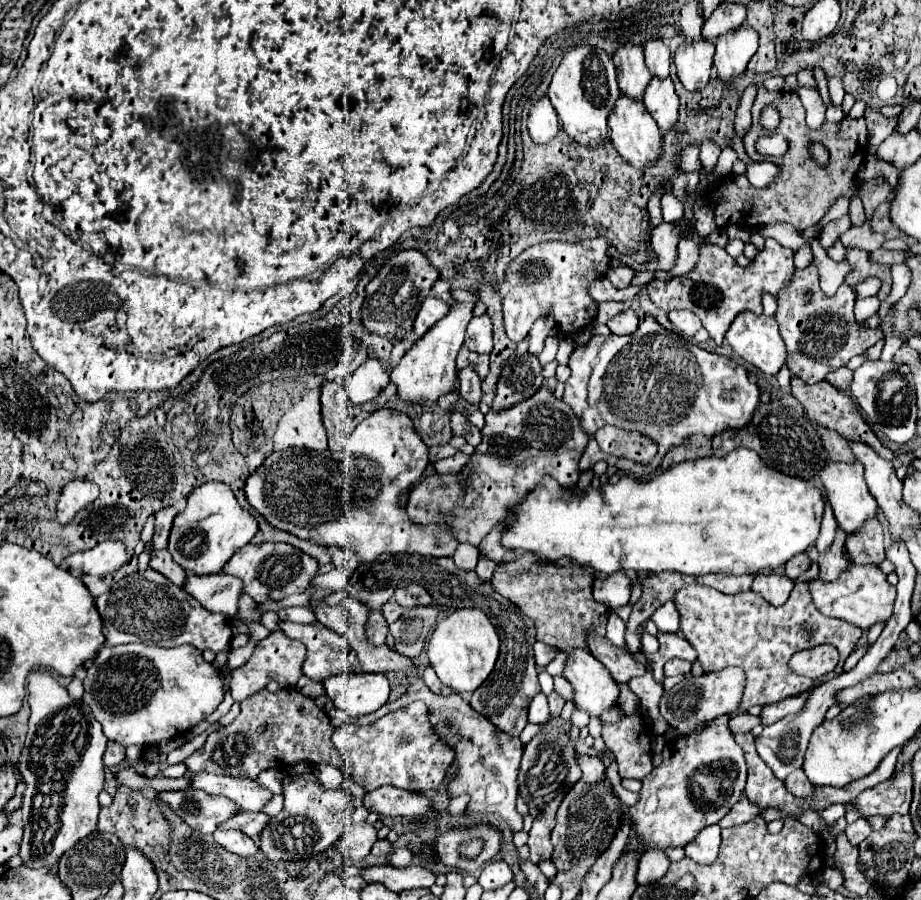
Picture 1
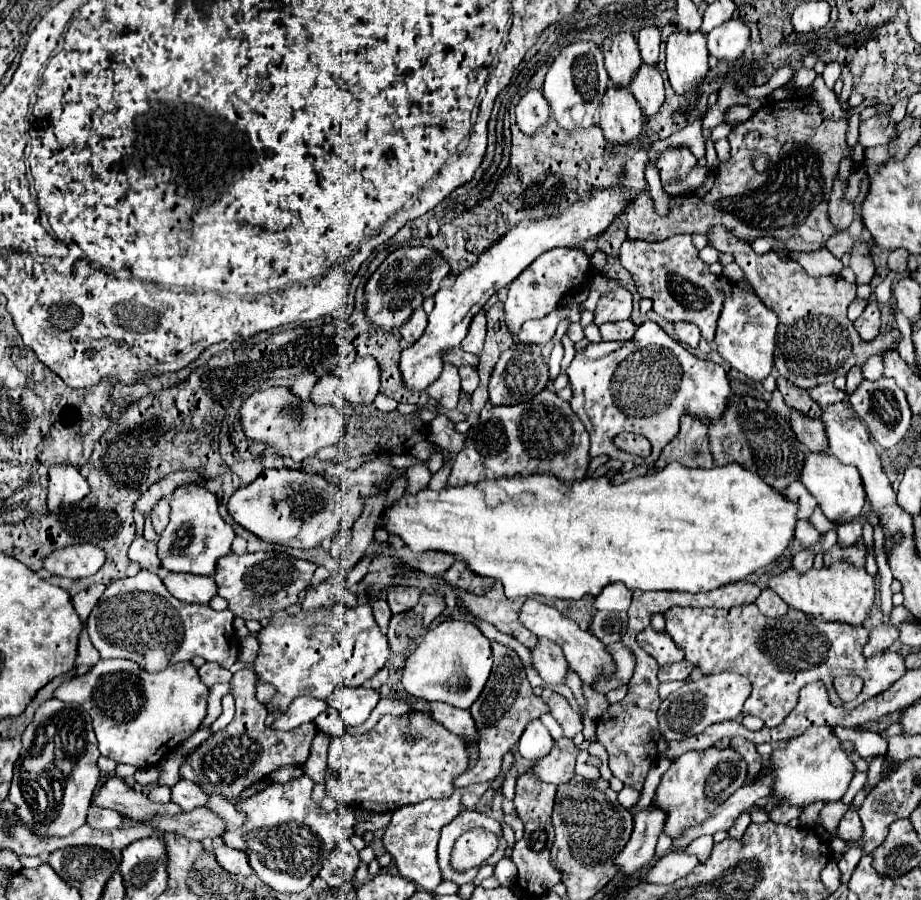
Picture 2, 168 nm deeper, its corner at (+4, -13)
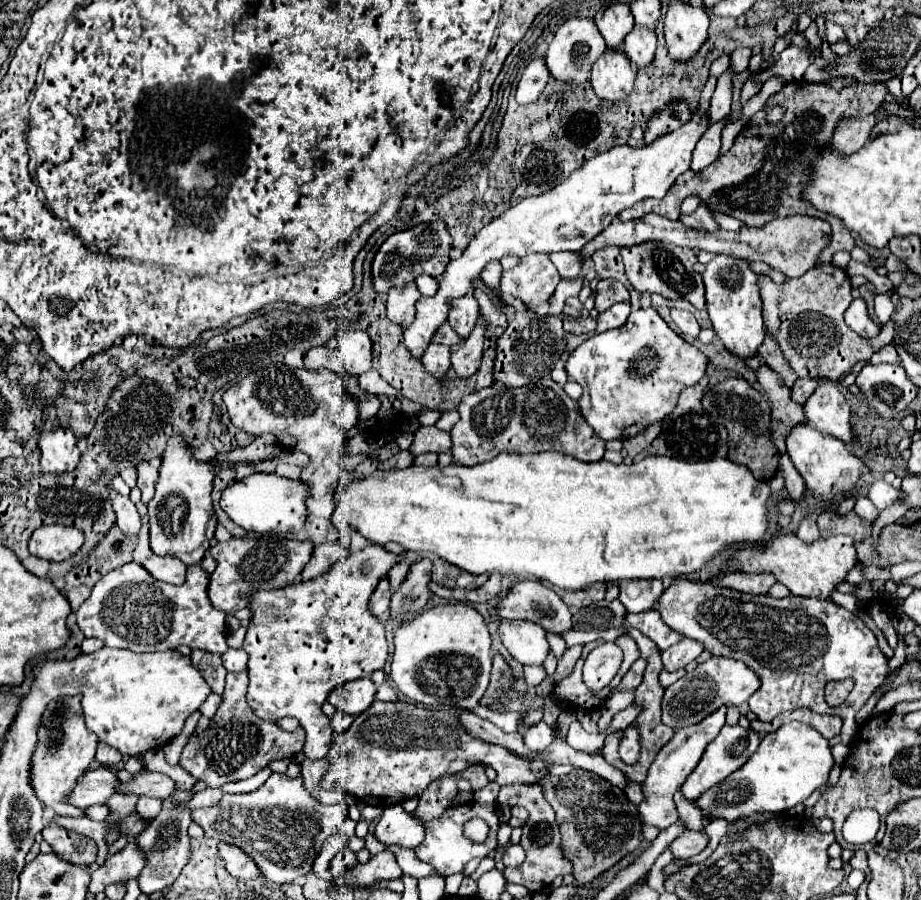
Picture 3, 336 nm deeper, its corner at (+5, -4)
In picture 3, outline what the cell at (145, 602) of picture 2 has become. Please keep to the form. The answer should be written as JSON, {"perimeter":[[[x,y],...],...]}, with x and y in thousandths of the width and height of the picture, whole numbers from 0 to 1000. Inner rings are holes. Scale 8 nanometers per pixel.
{"perimeter":[[[151,626],[131,628],[112,639],[99,661],[84,677],[84,694],[92,708],[105,708],[118,719],[131,719],[147,726],[181,723],[203,717],[225,726],[246,723],[246,694],[244,681],[231,677],[225,668],[227,639],[218,628],[203,630],[199,650],[183,650],[166,643]]]}

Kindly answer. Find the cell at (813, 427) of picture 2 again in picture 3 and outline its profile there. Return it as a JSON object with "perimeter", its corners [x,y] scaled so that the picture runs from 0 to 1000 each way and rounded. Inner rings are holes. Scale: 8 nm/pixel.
{"perimeter":[[[828,401],[824,406],[824,410],[820,412],[820,417],[837,446],[837,472],[835,472],[837,490],[850,503],[852,501],[852,483],[857,481],[857,477],[863,474],[865,470],[874,470],[872,454],[868,448],[859,446],[859,441],[857,441],[859,434],[850,428],[846,414],[837,412]]]}

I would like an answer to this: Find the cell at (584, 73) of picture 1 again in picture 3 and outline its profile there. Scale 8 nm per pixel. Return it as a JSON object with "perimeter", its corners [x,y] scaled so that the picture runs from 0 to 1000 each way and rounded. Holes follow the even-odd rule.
{"perimeter":[[[616,21],[603,37],[598,50],[596,50],[596,57],[594,57],[594,74],[598,79],[598,83],[603,88],[609,88],[609,90],[618,90],[618,92],[626,92],[631,94],[633,90],[640,88],[640,81],[642,81],[642,72],[650,66],[650,59],[655,59],[659,54],[650,32],[646,30],[646,23],[644,21]]]}

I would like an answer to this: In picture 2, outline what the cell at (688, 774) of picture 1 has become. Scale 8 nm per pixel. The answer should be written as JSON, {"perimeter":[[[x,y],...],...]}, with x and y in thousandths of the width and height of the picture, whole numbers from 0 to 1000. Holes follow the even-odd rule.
{"perimeter":[[[773,829],[767,833],[749,833],[734,842],[719,862],[708,891],[708,898],[714,898],[723,904],[721,927],[734,933],[745,922],[767,913],[782,891],[793,887],[810,869],[810,862],[810,851],[795,831],[780,833]]]}

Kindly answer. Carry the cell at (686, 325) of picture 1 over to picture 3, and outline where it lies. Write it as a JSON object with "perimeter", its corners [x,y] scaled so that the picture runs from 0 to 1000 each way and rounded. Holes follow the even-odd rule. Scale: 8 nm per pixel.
{"perimeter":[[[729,343],[729,354],[731,354],[731,359],[737,363],[737,368],[739,368],[742,372],[757,374],[759,368],[761,368],[757,354],[755,354],[752,348],[748,348],[748,346],[742,346],[742,343]]]}

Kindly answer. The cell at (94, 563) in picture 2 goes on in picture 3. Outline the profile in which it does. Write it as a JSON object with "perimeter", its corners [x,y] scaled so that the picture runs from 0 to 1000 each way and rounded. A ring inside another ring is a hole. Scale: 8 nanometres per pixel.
{"perimeter":[[[45,583],[34,592],[31,614],[51,623],[68,623],[86,612],[90,590],[79,583]]]}

